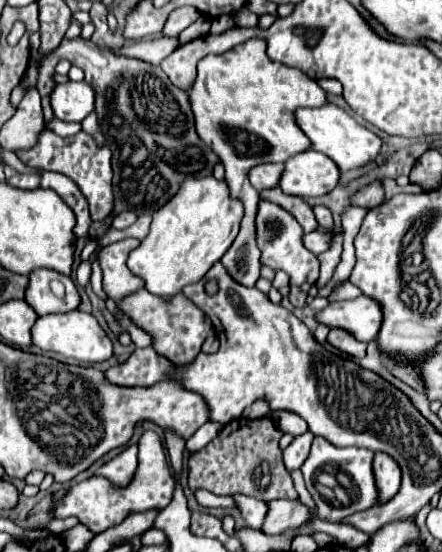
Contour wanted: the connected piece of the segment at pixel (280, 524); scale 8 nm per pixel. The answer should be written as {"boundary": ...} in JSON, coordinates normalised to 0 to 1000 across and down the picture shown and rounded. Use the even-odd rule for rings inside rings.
{"boundary":[[[618,906],[604,909],[609,931],[590,953],[600,967],[640,967],[649,960],[676,957],[690,942],[699,942],[699,924],[681,909],[663,906]]]}

